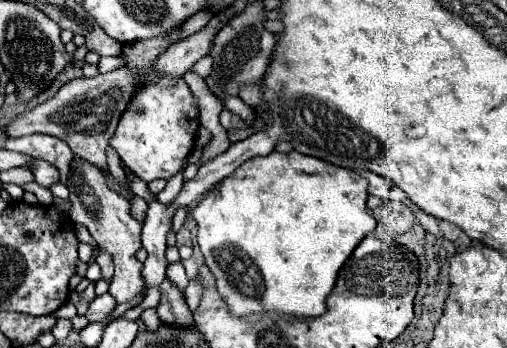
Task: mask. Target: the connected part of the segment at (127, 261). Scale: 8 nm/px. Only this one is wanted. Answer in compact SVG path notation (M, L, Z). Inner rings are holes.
M74 156L70 162L70 174L68 174L66 186L70 190L70 204L72 204L70 218L88 228L88 232L98 242L100 250L106 250L114 256L116 270L114 270L108 292L114 296L116 304L140 302L146 290L146 282L142 278L142 262L136 260L136 250L142 246L140 244L142 224L130 216L128 200L120 196L118 192L110 190L106 186L106 178L102 176L102 172L90 162L82 160L80 156Z

